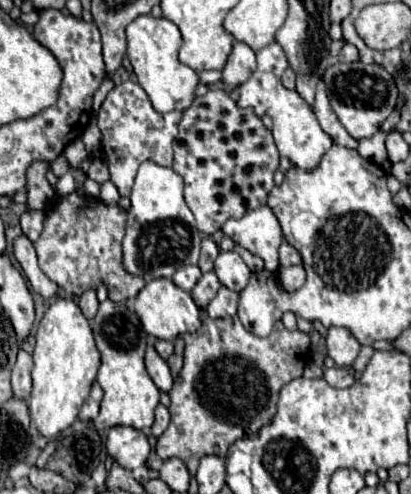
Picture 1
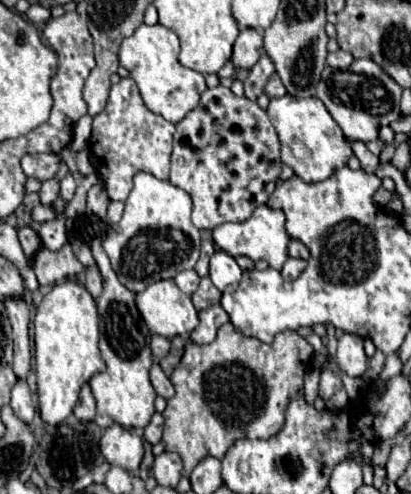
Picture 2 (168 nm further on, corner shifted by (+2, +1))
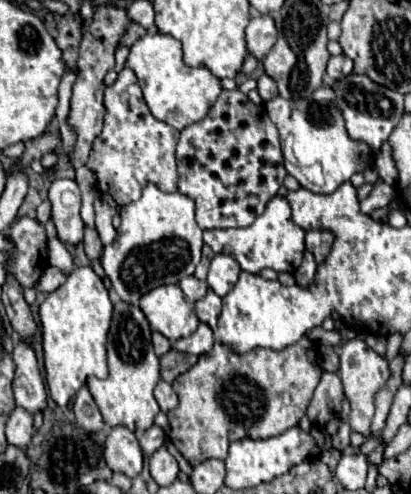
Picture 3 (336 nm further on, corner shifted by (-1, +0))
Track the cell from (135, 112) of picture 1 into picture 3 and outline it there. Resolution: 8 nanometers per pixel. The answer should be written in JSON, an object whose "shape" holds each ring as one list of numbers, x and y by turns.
{"shape":[[124,68,116,82,106,88,104,106,104,130,94,140,88,160,88,168,96,174,98,190,110,192,120,206,140,198,142,188,148,182,154,182,164,192,174,192,178,182,174,158,178,132,150,114,132,70]]}

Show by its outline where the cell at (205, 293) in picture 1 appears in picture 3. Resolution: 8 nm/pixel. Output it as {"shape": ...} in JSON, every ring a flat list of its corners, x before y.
{"shape":[[208,290,206,296,196,302,196,316,200,318,200,322,206,322,212,328,216,328,216,318,220,310,222,310,222,300,212,290]]}

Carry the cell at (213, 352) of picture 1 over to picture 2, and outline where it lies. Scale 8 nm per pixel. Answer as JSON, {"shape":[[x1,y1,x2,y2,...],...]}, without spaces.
{"shape":[[225,323,217,331,217,339,209,345,187,343,181,363,171,375,175,395,167,401,163,411,163,443,167,451,179,453,183,459,183,475,189,477,193,467,209,455,223,459,227,449,243,437,269,439,283,429,285,407,293,397,303,395,303,377,313,357,313,347,295,331,285,331,275,337,271,345,253,337,243,337,231,323]]}

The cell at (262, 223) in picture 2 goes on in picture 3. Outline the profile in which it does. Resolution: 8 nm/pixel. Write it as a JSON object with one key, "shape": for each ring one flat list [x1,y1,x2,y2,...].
{"shape":[[274,196,264,214,260,214,248,228,226,228,226,230,206,230,204,242,220,254,232,256,242,270,258,274,262,268,272,268,276,272,294,272,304,254,304,230,292,222,290,204,286,198]]}

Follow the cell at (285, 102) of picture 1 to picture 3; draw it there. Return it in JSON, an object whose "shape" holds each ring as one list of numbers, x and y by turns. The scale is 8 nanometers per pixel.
{"shape":[[278,96,266,102,266,112,280,130,284,166,288,174,292,174,300,186,308,188,310,192,330,194,342,182,350,180,354,172,364,172,364,168,374,162,374,152,370,146,348,138,348,132,344,130,344,118,332,100,318,102,314,98,306,98,306,104,300,104]]}

